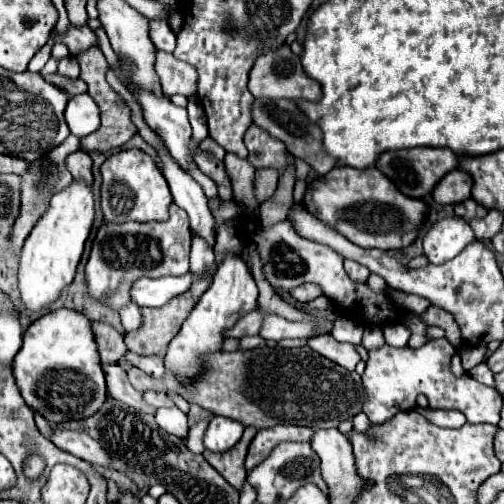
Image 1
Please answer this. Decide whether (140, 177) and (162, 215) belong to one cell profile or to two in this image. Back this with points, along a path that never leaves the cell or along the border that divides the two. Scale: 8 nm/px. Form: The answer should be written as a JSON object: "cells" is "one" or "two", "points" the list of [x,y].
{"cells":"one","points":[[156,194]]}

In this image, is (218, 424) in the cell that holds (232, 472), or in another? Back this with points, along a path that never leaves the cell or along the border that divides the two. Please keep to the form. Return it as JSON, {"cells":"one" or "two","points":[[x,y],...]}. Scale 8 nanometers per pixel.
{"cells":"two","points":[[205,450],[216,453],[228,452],[228,449],[231,449],[240,441],[245,427]]}

